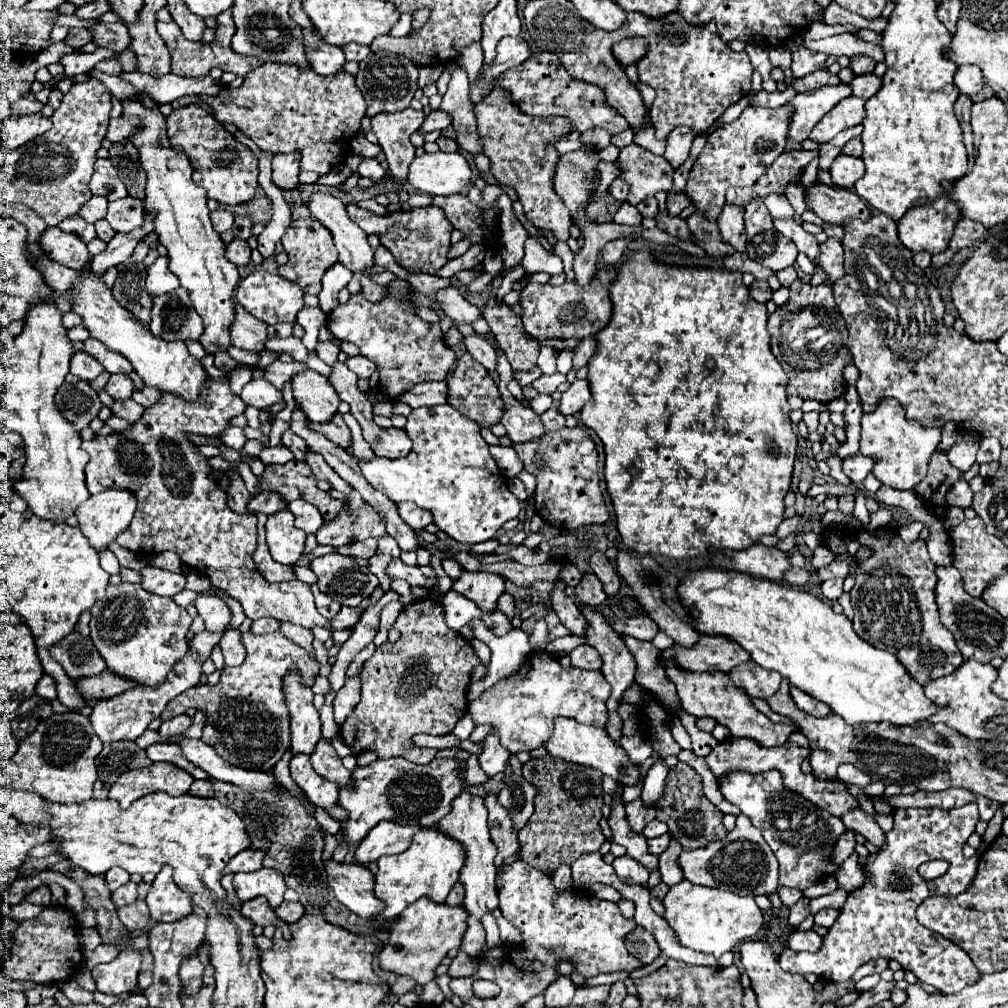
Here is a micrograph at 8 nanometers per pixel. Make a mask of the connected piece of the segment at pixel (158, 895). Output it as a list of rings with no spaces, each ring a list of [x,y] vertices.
[[[164,866],[154,882],[152,888],[146,896],[146,904],[150,908],[150,914],[158,922],[174,922],[192,910],[192,898],[190,894],[182,892],[174,878],[172,878],[172,868]]]

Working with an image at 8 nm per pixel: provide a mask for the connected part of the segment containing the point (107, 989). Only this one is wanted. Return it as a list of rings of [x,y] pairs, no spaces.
[[[122,950],[112,962],[98,964],[92,968],[92,978],[104,994],[118,996],[122,992],[132,992],[138,984],[140,954],[136,950]]]

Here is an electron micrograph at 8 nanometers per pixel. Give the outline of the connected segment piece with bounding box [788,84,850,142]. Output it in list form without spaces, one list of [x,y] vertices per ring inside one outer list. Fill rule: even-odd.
[[[848,84],[838,86],[824,86],[822,90],[796,94],[788,106],[792,106],[792,118],[788,128],[788,138],[794,142],[802,142],[808,138],[812,128],[818,124],[818,120],[828,114],[842,98],[850,96]]]

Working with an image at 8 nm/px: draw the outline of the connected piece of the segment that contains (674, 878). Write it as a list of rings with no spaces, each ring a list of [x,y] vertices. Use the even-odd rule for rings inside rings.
[[[672,838],[670,846],[666,852],[660,854],[660,874],[662,874],[662,882],[668,886],[674,886],[678,882],[682,882],[682,870],[678,870],[678,854],[682,852],[682,846]]]

